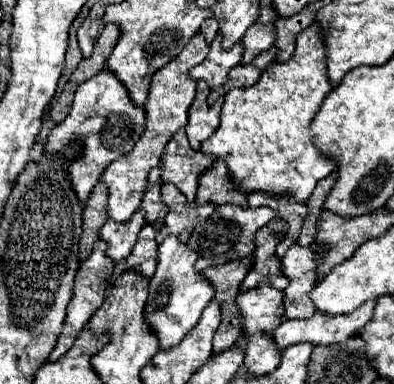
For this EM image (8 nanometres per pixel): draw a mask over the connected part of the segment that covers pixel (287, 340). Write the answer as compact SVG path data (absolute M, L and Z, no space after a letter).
M369 300L363 308L357 308L357 312L345 316L325 316L317 312L307 320L283 320L273 338L281 350L299 342L311 342L313 346L339 344L355 336L363 324L371 320L373 308L375 300Z

